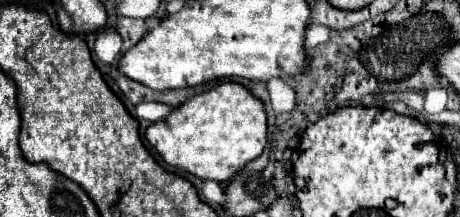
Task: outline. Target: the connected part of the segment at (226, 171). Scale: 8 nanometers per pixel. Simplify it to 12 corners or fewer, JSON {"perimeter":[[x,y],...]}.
{"perimeter":[[238,82],[146,130],[166,164],[226,182],[262,154],[264,102]]}

